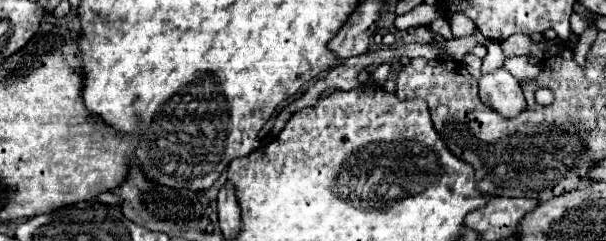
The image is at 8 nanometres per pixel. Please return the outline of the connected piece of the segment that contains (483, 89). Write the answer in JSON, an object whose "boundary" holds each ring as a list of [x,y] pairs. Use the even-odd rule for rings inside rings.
{"boundary":[[[503,68],[481,76],[479,96],[483,104],[495,108],[505,118],[513,118],[525,108],[525,98],[519,80],[515,80],[513,74]]]}

